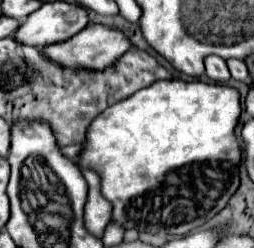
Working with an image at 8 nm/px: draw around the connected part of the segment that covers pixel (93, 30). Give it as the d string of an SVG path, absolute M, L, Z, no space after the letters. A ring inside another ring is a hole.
M89 24L73 38L59 44L45 46L41 52L47 60L55 60L55 64L61 64L61 68L65 66L65 68L73 68L73 72L81 72L81 70L105 70L107 66L117 62L129 48L131 48L131 42L123 36L123 32L99 26L99 24Z

